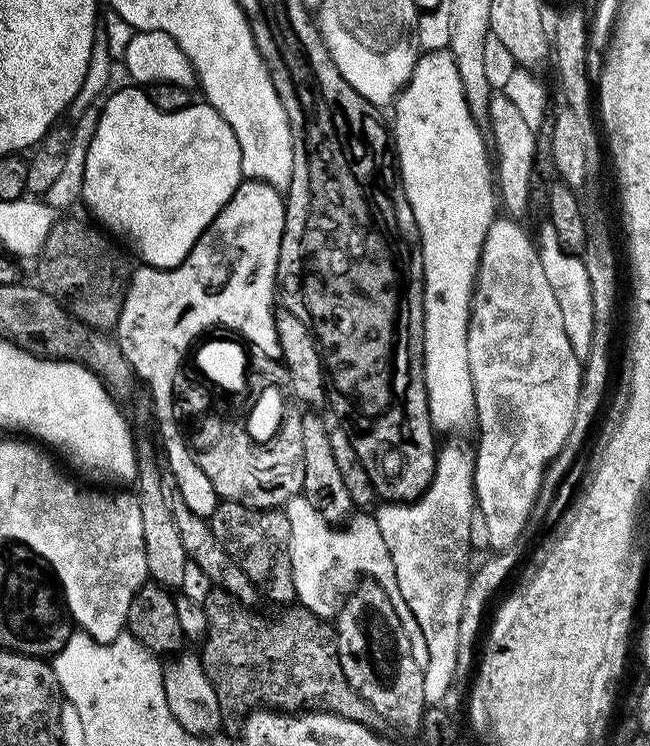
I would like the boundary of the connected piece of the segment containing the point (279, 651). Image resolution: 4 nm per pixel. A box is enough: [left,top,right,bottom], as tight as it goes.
[198,587,386,730]

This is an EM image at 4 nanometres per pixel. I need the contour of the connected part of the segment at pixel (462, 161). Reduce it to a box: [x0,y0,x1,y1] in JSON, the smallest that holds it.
[394,51,498,433]

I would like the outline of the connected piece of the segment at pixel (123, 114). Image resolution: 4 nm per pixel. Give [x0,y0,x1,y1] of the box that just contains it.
[82,87,242,268]

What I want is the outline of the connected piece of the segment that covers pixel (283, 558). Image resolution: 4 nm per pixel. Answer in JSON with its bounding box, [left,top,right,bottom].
[210,500,296,606]

